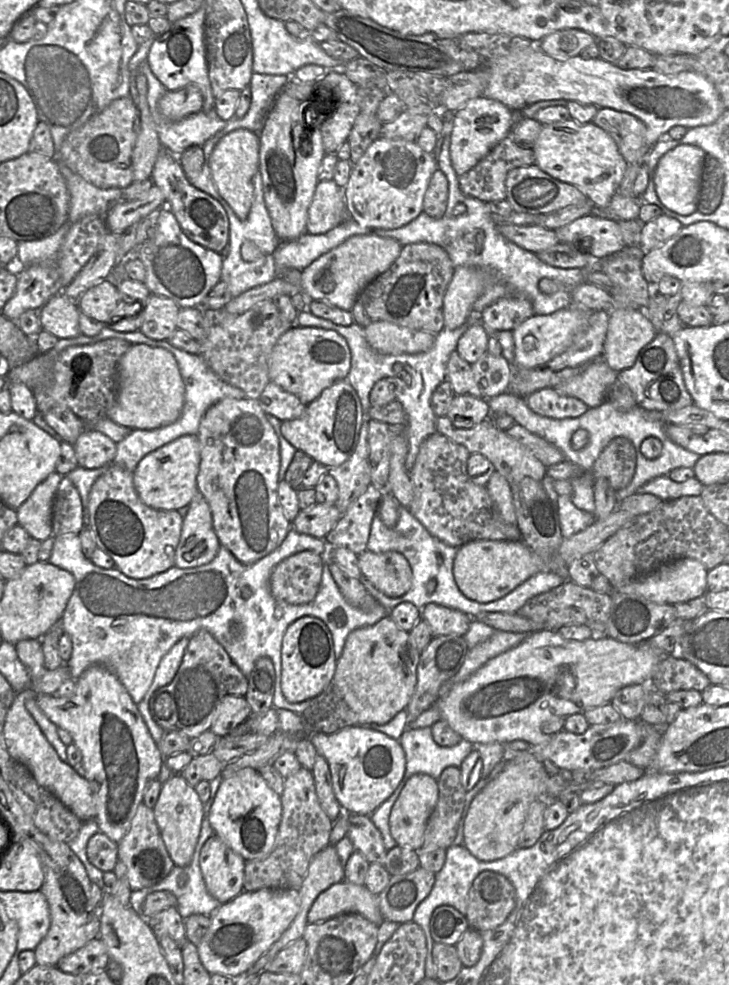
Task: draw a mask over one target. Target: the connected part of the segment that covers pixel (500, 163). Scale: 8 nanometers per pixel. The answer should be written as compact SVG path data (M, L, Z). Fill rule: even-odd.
M512 128L473 168L459 176L459 188L464 195L484 202L504 200L507 173L514 168L534 163L534 151L515 143Z

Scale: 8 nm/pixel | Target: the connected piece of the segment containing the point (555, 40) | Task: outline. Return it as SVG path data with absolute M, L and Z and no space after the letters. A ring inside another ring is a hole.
M572 28L552 32L535 45L552 58L567 60L578 56L584 48L595 43L596 40L589 32Z

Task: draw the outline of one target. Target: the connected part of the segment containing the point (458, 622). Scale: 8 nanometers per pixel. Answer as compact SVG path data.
M435 603L427 604L421 610L421 618L428 623L433 637L464 636L473 620L471 616L464 612Z

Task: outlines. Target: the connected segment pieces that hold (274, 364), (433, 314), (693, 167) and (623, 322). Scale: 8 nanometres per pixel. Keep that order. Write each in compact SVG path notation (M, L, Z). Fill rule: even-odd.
M296 324L279 337L268 360L270 381L297 396L304 405L317 399L334 382L346 379L350 367L350 348L338 332Z
M421 242L403 246L389 269L372 280L357 297L351 309L354 322L366 327L372 322L387 321L412 330L438 334L444 328L443 300L454 270L448 253L436 244Z
M680 144L665 153L654 171L655 190L660 201L680 215L690 215L697 210L701 178L706 152L691 144Z
M613 308L610 311L603 360L618 373L630 368L640 351L656 334L645 310Z

